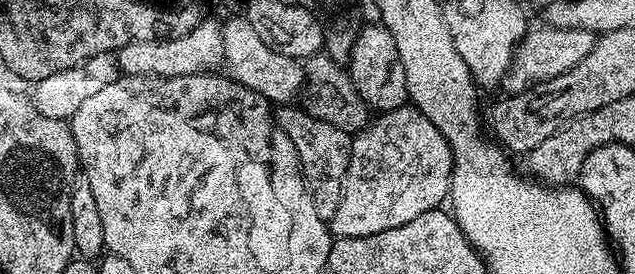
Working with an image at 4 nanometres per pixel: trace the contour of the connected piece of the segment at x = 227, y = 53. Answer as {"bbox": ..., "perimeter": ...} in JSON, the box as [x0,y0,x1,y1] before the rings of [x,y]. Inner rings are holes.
{"bbox":[222,18,305,106],"perimeter":[[[246,18],[231,20],[228,24],[222,25],[223,30],[223,64],[226,75],[231,79],[243,84],[246,88],[251,88],[257,94],[261,94],[275,106],[287,106],[292,103],[295,95],[302,93],[305,88],[305,77],[303,74],[303,64],[298,60],[289,58],[277,50],[273,50],[249,26]]]}

